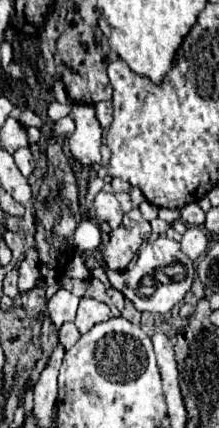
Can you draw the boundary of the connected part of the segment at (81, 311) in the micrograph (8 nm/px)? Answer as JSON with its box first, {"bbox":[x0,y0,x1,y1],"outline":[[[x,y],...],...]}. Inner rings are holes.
{"bbox":[75,299,111,333],"outline":[[[85,299],[79,303],[79,309],[77,309],[77,319],[75,319],[75,325],[79,329],[79,333],[87,333],[93,325],[97,323],[103,323],[107,319],[111,319],[111,311],[105,303],[101,301],[95,301],[95,299]]]}

